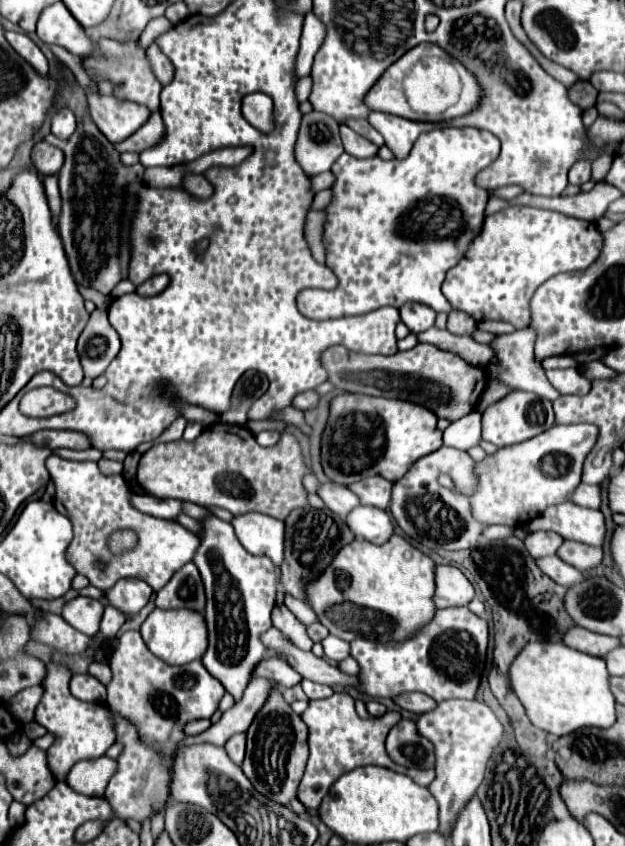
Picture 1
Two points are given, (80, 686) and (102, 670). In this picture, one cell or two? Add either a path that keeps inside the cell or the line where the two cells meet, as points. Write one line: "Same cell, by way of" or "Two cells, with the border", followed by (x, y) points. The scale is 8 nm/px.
Two cells, with the border (88, 672), (89, 675), (96, 677), (103, 685), (105, 685), (105, 687), (107, 687)

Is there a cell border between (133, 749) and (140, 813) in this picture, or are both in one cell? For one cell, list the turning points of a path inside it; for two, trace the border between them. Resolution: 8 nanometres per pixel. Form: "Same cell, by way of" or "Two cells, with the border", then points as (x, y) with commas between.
Same cell, by way of (143, 759)

